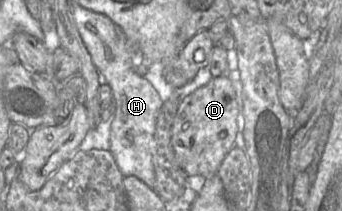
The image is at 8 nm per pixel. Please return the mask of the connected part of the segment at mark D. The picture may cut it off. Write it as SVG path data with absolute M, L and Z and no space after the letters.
M230 77L213 78L182 100L172 125L171 143L176 159L188 176L210 178L235 146L240 106Z

